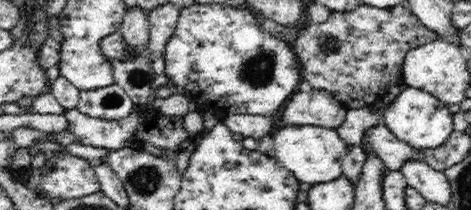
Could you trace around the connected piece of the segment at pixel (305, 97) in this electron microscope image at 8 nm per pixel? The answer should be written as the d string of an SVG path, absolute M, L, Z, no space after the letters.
M298 90L285 104L282 123L322 126L337 130L345 122L346 112L347 108L327 90Z

